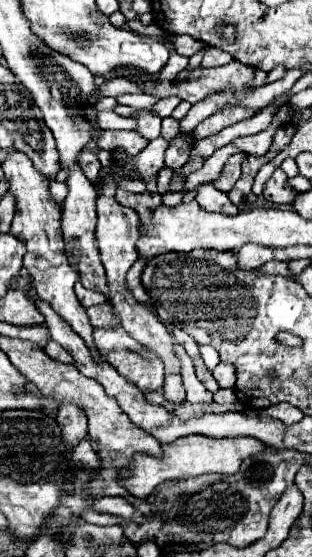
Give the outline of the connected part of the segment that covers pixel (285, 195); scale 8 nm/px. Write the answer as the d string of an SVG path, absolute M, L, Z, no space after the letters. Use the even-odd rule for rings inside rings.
M276 169L272 173L272 177L266 181L262 195L264 195L264 199L268 199L272 203L290 205L294 201L294 197L296 197L296 191L284 189L284 173L282 173L282 169Z

